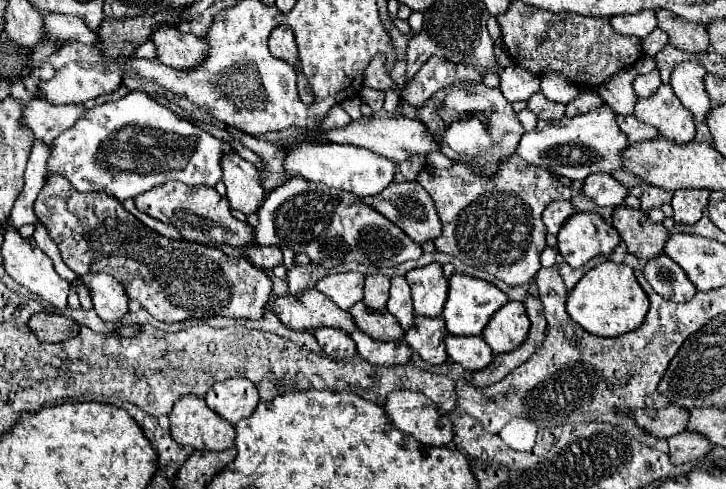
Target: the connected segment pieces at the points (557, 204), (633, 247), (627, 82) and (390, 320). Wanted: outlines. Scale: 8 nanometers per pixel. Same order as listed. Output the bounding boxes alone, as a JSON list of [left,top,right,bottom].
[[542,200,576,236],[612,206,670,262],[598,66,638,114],[352,302,404,342]]

